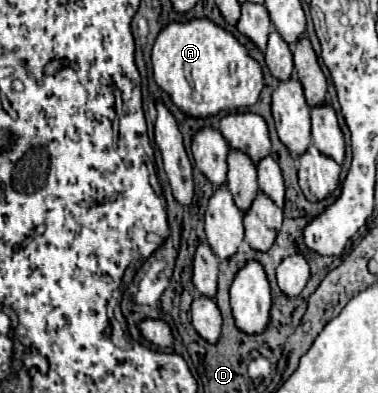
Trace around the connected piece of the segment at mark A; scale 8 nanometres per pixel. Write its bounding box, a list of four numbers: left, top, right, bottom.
[153,18,263,116]

